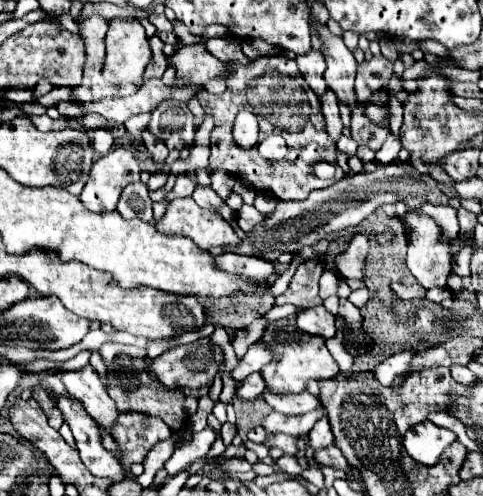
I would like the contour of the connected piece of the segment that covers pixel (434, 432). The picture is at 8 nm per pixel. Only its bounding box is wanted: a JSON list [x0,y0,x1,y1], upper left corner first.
[404,420,456,466]

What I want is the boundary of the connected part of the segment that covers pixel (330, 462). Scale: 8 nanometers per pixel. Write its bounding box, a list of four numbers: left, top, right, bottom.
[314,444,350,472]

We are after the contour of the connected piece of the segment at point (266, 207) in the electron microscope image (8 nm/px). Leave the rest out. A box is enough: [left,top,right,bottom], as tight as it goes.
[254,192,276,214]

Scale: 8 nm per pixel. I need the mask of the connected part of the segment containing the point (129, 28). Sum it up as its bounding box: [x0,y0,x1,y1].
[104,18,152,82]

